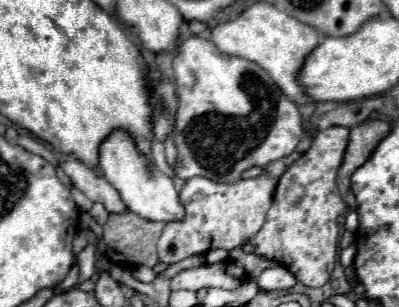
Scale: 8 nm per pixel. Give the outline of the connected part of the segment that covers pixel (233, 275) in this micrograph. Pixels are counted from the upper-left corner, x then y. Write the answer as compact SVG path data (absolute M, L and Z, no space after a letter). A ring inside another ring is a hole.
M226 259L220 263L202 263L198 267L192 269L184 269L180 271L174 279L172 279L172 289L188 289L188 291L198 291L202 287L210 289L210 287L218 287L218 289L238 289L246 279L246 271L236 265L234 261Z

